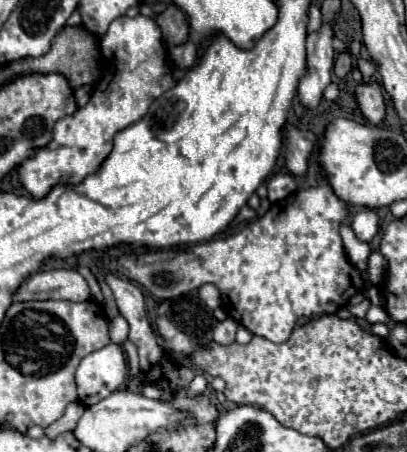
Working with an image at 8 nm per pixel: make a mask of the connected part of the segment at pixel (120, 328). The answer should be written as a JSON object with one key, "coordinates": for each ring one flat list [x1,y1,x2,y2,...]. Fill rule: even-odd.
{"coordinates":[[116,316,112,322,110,322,110,340,118,346,122,346,128,338,128,322,122,318,122,316]]}

